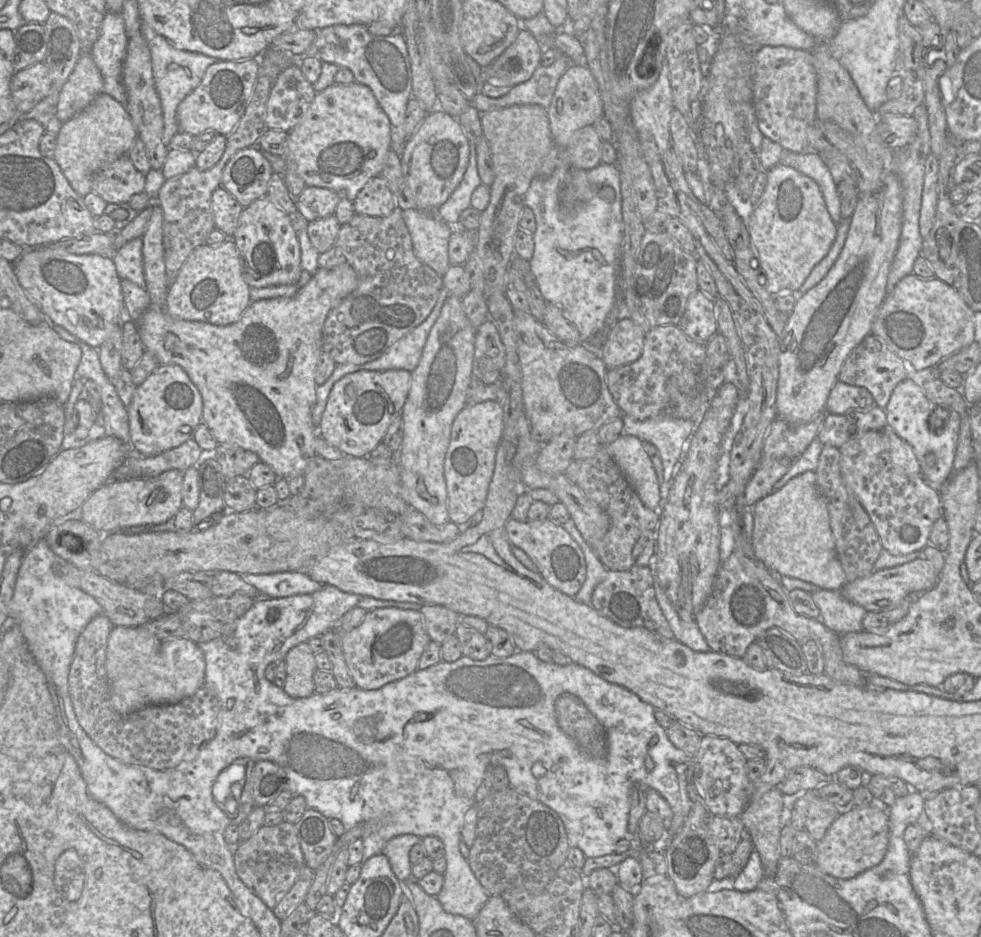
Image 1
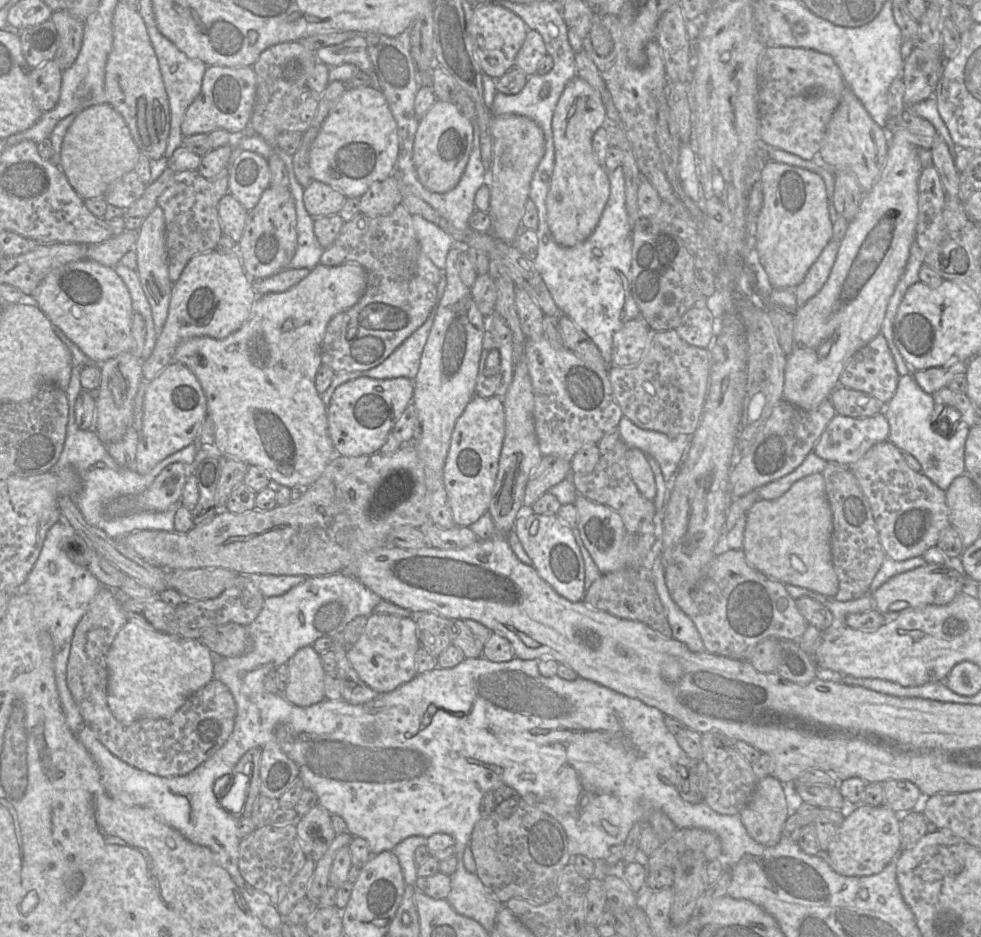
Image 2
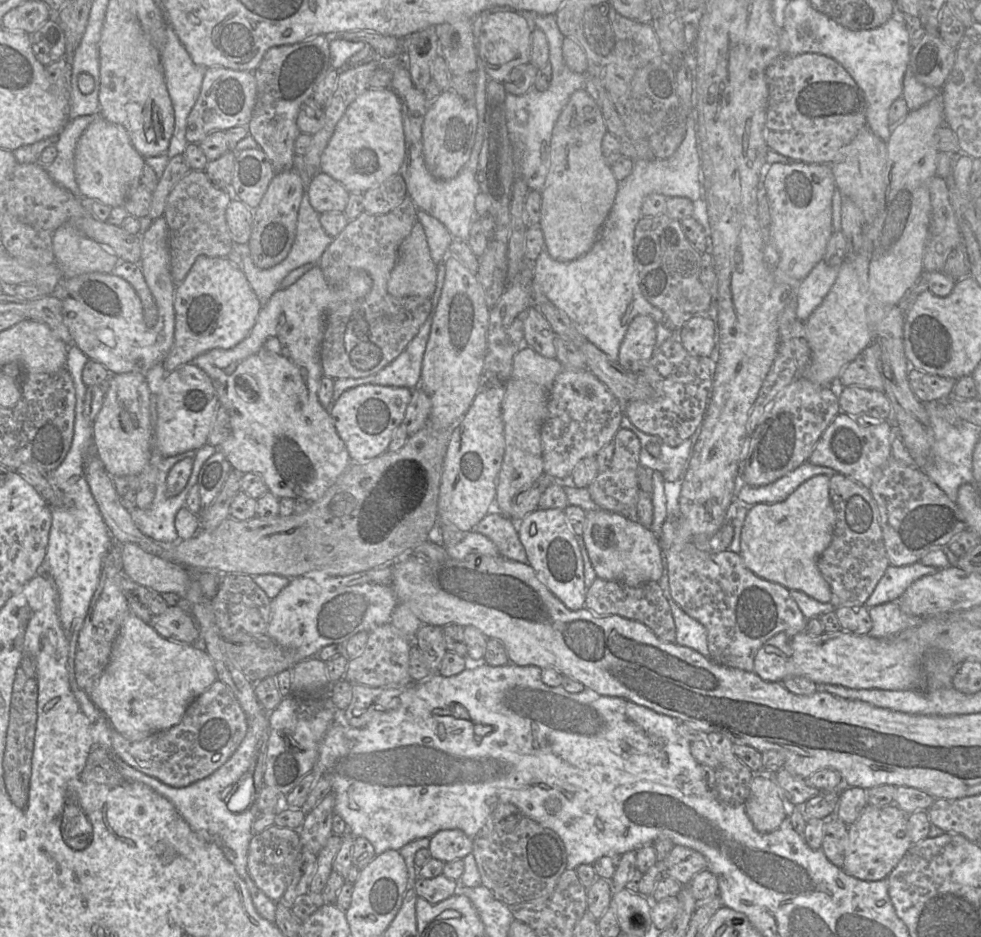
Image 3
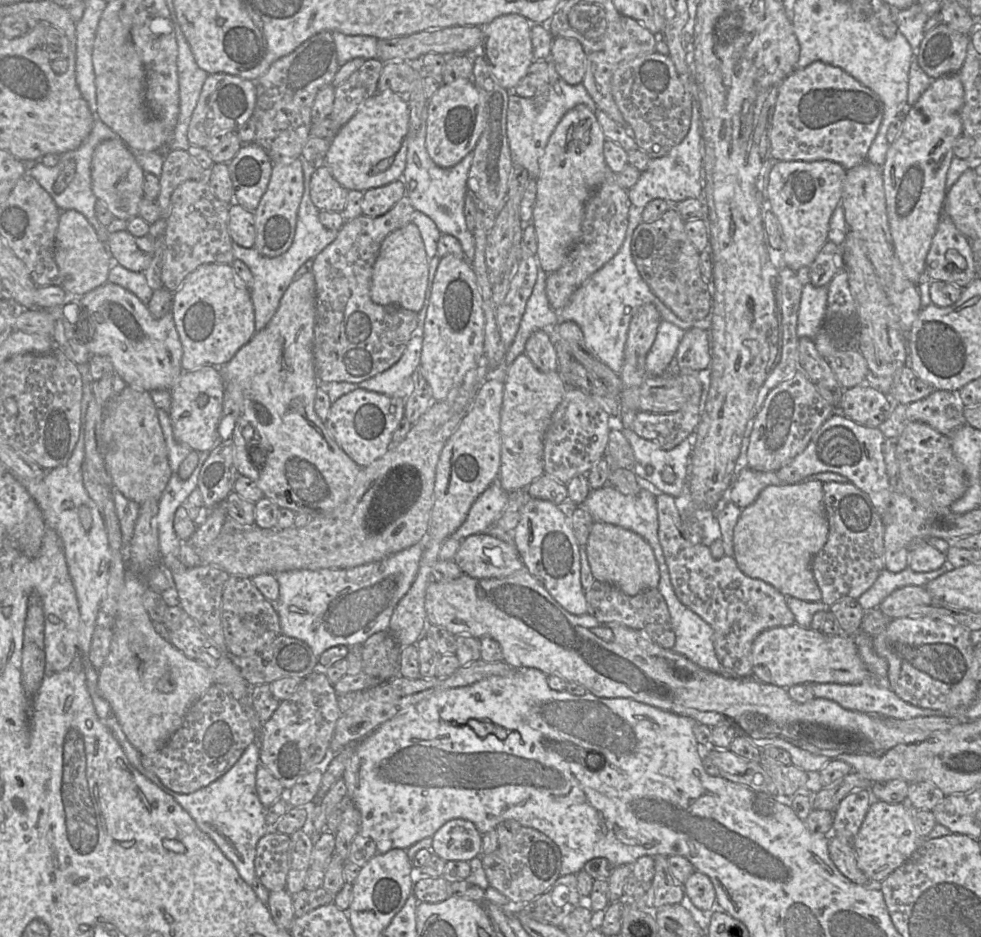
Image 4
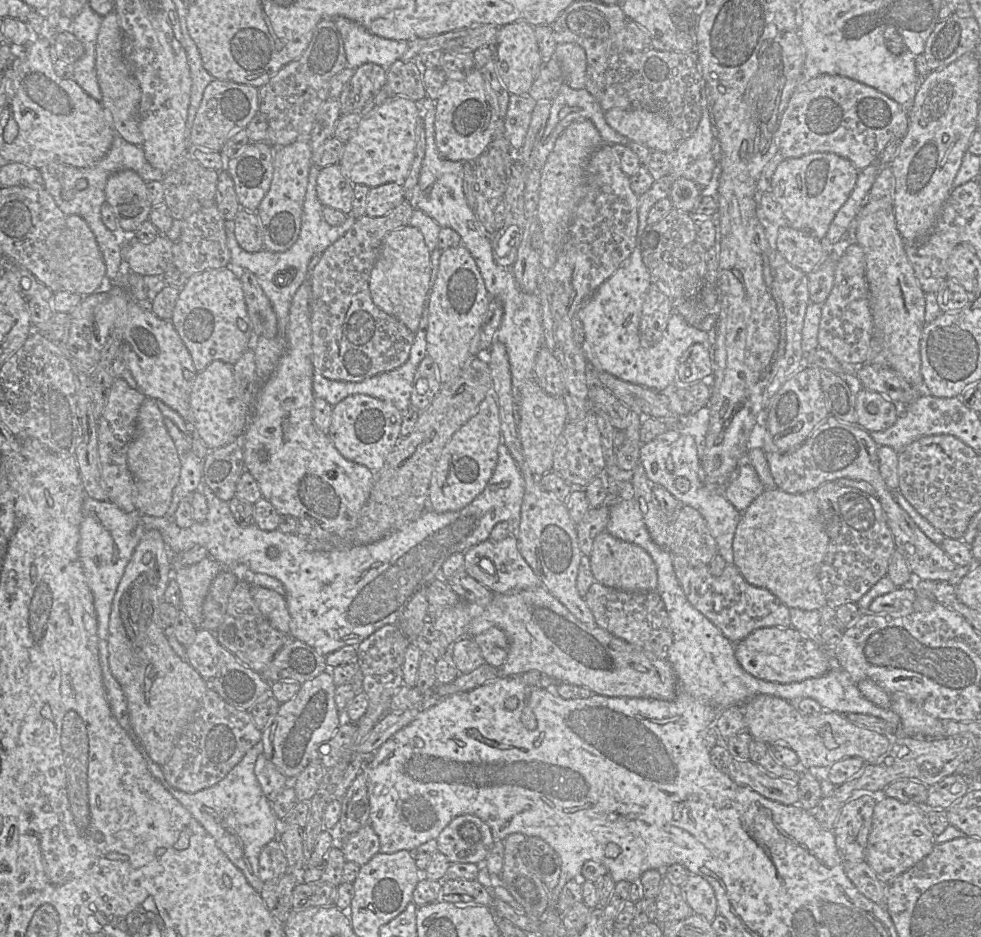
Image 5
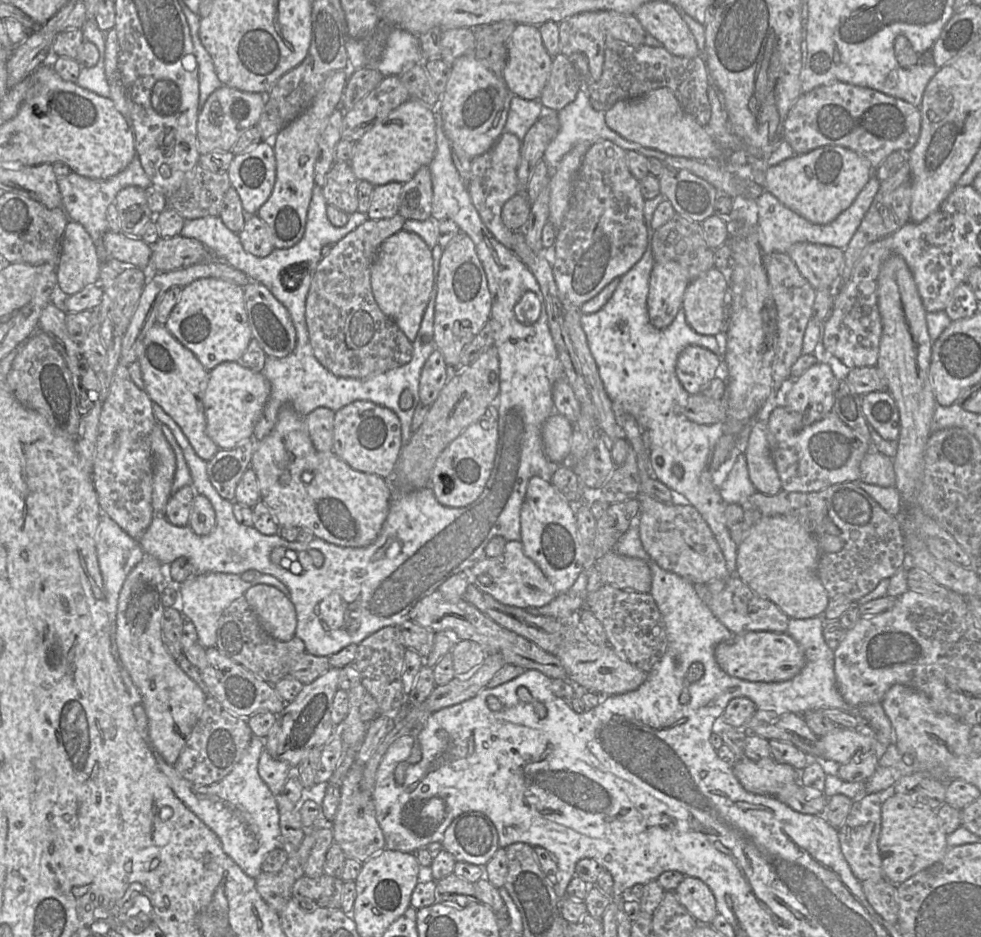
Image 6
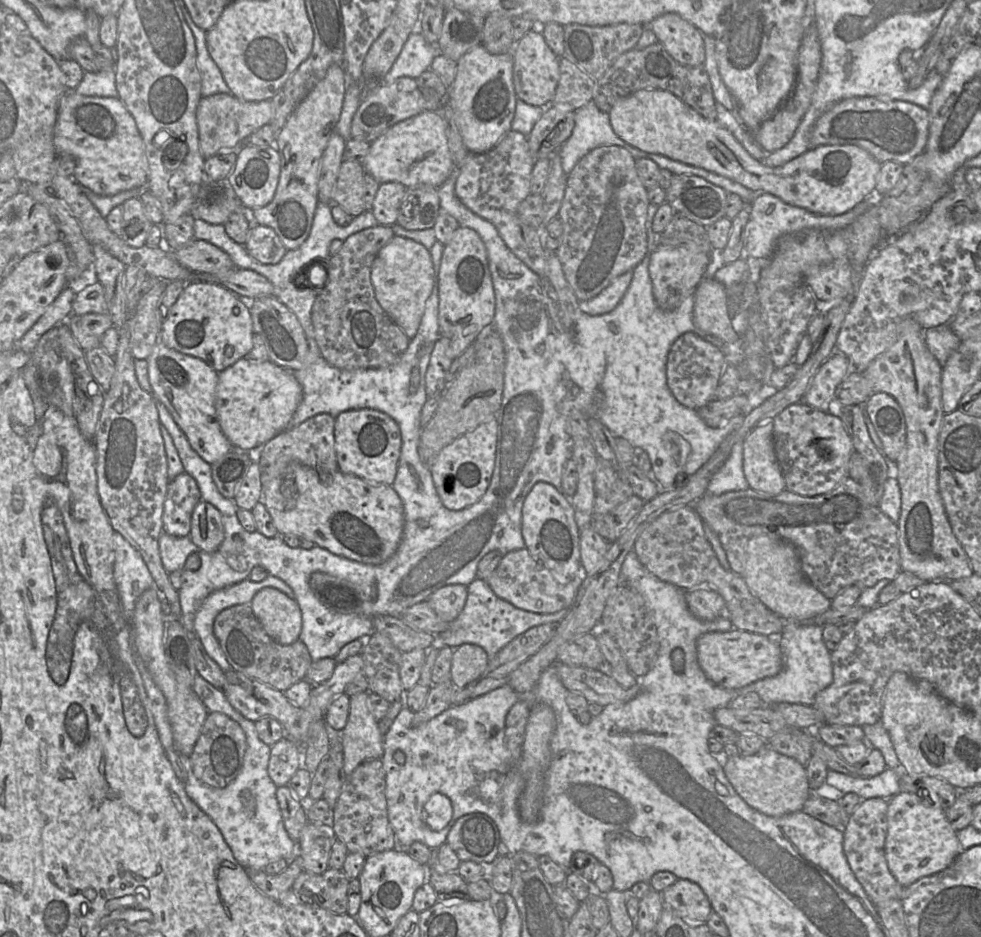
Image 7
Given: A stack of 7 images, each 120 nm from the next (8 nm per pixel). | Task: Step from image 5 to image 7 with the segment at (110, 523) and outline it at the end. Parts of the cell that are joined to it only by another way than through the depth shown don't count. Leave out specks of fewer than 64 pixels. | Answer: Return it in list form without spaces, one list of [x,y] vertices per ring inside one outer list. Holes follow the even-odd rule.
[[[120,533],[113,535],[114,580],[124,613],[131,626],[131,618],[138,597],[154,586],[154,579],[141,554]]]

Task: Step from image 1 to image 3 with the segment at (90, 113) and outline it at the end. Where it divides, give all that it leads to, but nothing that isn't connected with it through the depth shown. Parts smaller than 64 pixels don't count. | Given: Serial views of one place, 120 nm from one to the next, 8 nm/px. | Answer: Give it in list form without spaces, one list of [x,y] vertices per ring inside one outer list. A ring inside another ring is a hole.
[[[100,115],[80,136],[74,154],[74,174],[82,199],[95,200],[111,208],[123,207],[128,196],[141,183],[145,159],[133,147],[124,127]]]

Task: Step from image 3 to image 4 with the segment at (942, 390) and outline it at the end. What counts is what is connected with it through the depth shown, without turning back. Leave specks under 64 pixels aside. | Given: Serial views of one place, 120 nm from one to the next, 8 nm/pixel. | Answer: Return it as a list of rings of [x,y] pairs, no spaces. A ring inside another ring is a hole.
[[[905,365],[892,377],[889,398],[895,404],[912,403],[927,397],[934,390],[934,387],[922,380],[909,365]]]

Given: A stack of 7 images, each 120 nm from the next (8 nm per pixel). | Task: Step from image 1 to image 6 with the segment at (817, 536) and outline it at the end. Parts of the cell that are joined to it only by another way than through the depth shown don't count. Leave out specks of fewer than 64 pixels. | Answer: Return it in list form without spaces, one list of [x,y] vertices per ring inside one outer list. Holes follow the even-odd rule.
[[[769,516],[754,524],[747,536],[737,547],[736,575],[755,593],[775,603],[789,618],[807,619],[823,616],[830,597],[819,575],[818,563],[823,553],[838,552],[843,541],[834,535],[815,537],[795,518],[787,516]]]

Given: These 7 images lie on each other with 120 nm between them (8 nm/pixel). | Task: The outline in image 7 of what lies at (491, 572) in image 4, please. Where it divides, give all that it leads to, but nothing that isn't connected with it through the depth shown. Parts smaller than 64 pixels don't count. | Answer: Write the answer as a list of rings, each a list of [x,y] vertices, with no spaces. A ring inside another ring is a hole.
[[[527,548],[504,554],[495,570],[485,580],[501,599],[533,613],[551,614],[569,609],[576,597],[578,579],[562,580],[534,558]]]

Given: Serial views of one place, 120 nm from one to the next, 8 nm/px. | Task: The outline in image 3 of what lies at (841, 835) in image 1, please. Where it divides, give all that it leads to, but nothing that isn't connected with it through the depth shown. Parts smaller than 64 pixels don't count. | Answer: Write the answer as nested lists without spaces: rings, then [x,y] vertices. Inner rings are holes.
[[[867,804],[858,819],[848,825],[843,870],[860,880],[885,879],[913,845],[908,829],[908,815],[896,804]]]

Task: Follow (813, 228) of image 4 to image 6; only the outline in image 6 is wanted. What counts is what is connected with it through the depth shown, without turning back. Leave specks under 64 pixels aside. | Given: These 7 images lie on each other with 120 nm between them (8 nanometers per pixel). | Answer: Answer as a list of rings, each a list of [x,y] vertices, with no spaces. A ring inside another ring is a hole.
[[[826,145],[769,166],[763,188],[803,218],[824,225],[835,220],[854,202],[873,174],[873,168],[856,152]]]

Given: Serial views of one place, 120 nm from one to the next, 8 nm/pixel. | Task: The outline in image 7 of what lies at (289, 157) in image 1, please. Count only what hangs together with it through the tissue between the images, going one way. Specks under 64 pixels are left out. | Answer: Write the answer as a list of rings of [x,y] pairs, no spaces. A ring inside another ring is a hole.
[[[424,111],[398,122],[370,143],[362,164],[365,172],[380,184],[399,182],[406,188],[440,187],[456,169],[448,147],[447,128],[445,118],[433,111]]]

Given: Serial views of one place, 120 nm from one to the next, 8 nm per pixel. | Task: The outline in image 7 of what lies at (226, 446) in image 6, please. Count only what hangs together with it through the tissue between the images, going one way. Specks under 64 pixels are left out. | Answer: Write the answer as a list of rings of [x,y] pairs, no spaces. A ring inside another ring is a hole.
[[[242,358],[218,373],[215,407],[221,430],[234,448],[251,450],[264,446],[289,423],[302,399],[302,388],[294,371],[270,360],[264,362]]]

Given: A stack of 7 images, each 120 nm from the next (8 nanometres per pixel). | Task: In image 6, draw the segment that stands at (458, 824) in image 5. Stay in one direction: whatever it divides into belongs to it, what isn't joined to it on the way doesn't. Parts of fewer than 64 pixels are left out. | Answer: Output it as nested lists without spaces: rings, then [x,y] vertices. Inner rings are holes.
[[[467,812],[452,821],[441,845],[457,862],[485,866],[499,849],[498,832],[482,812]]]

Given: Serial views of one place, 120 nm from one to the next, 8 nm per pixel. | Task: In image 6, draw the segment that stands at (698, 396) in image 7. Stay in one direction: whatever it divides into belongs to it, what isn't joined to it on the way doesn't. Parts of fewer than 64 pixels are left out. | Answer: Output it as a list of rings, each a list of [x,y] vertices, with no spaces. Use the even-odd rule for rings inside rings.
[[[697,345],[684,348],[677,358],[676,375],[690,395],[700,391],[719,375],[723,368],[721,356]]]

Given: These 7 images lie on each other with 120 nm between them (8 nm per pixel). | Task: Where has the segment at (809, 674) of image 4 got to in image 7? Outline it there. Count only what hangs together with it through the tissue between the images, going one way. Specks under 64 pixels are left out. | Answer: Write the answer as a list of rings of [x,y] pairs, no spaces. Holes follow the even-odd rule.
[[[735,628],[727,632],[708,632],[701,635],[697,640],[697,655],[706,677],[725,689],[740,689],[775,676],[783,667],[781,647],[776,639]]]

